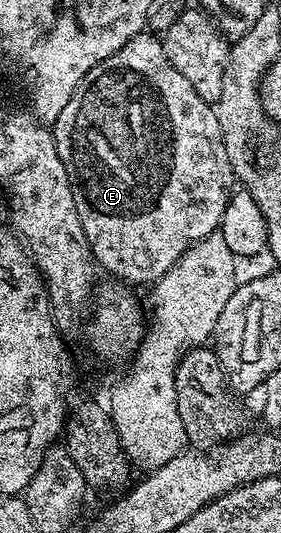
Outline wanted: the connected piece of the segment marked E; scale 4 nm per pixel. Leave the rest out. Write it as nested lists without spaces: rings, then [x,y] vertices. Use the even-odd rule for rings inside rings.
[[[143,30],[134,36],[112,58],[104,58],[76,86],[68,106],[60,110],[60,118],[52,126],[56,154],[60,154],[60,162],[64,162],[64,170],[68,174],[68,182],[72,186],[72,198],[76,202],[76,214],[80,214],[80,222],[84,226],[84,234],[90,243],[90,253],[94,255],[97,267],[106,272],[111,272],[118,280],[127,280],[130,284],[153,285],[170,267],[186,253],[192,245],[200,242],[208,234],[219,231],[222,215],[226,204],[232,195],[236,184],[236,177],[232,166],[228,162],[228,150],[224,150],[224,138],[220,130],[220,122],[216,118],[214,108],[196,90],[192,90],[187,82],[168,62],[168,54],[164,54],[164,46],[157,35]]]

